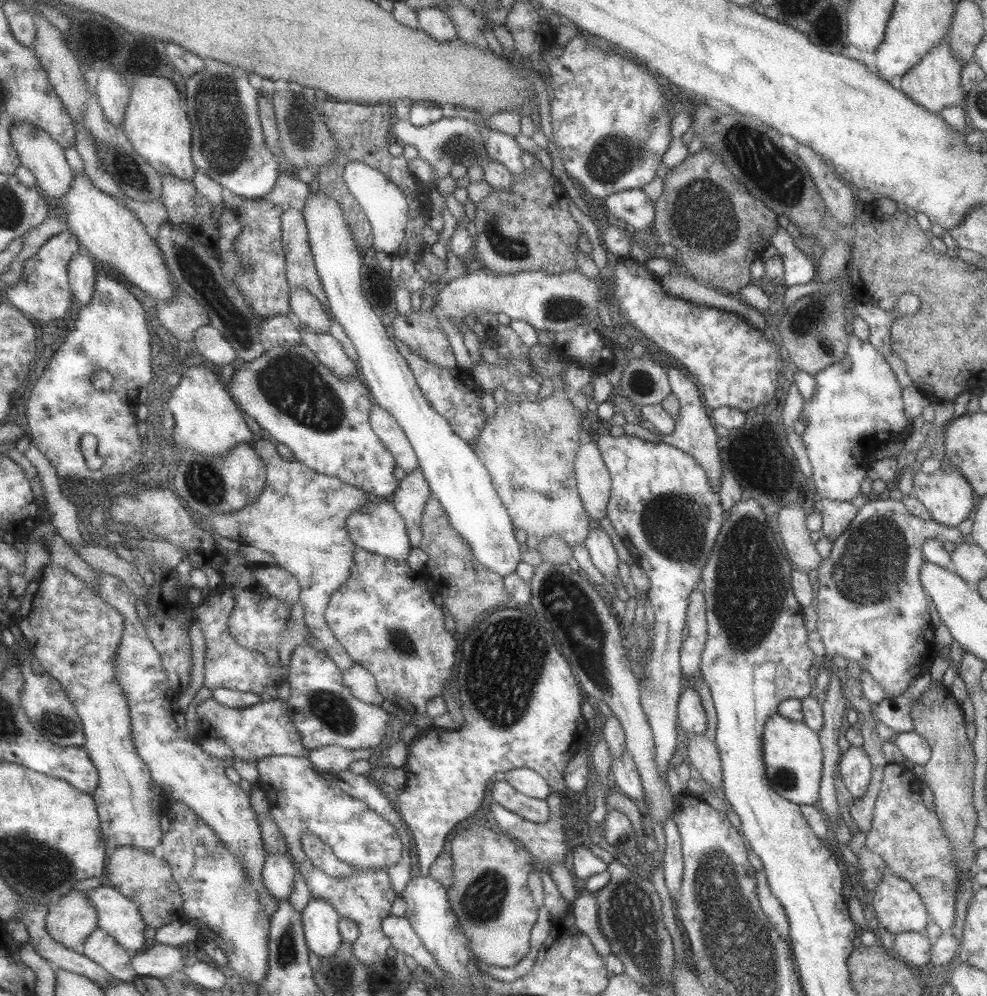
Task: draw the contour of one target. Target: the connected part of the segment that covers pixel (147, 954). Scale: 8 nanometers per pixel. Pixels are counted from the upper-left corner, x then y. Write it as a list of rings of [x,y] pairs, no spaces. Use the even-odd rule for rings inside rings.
[[[155,944],[149,950],[134,953],[133,968],[141,976],[164,979],[187,968],[184,953],[179,947]]]

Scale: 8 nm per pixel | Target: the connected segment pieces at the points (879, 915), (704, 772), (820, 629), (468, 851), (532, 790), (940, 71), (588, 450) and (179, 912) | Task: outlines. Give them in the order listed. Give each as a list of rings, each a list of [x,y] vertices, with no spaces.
[[[885,870],[871,896],[869,911],[893,936],[900,932],[924,932],[930,921],[920,897],[909,882]]]
[[[689,734],[687,737],[686,762],[693,765],[705,783],[721,794],[721,762],[713,741],[703,734]]]
[[[871,496],[866,499],[863,506],[859,507],[857,514],[853,517],[853,520],[849,523],[849,526],[841,532],[837,538],[832,541],[831,552],[827,558],[822,559],[816,572],[818,573],[819,587],[817,590],[817,604],[814,608],[817,612],[817,619],[815,624],[815,631],[819,634],[822,644],[824,645],[825,656],[830,658],[831,656],[840,656],[845,662],[853,661],[858,664],[862,671],[866,671],[870,674],[872,679],[881,686],[885,696],[897,696],[905,693],[905,689],[909,686],[909,683],[921,673],[928,671],[933,659],[937,656],[937,646],[934,642],[934,629],[929,620],[929,604],[925,596],[925,591],[919,583],[919,570],[924,564],[924,558],[922,557],[922,544],[927,539],[937,539],[939,542],[954,542],[955,544],[969,541],[968,537],[963,537],[957,530],[957,527],[946,527],[937,521],[922,520],[918,517],[911,515],[906,509],[901,500],[880,499],[876,496]]]
[[[473,826],[453,838],[452,856],[457,867],[448,896],[476,956],[487,964],[516,967],[532,950],[532,930],[540,915],[529,890],[529,874],[538,865],[529,849],[495,830]]]
[[[517,768],[508,771],[505,775],[505,780],[526,796],[548,800],[553,794],[548,781],[539,772],[531,768]]]
[[[941,41],[937,44],[937,47],[929,50],[929,53],[925,55],[919,62],[905,72],[904,76],[897,79],[895,84],[897,89],[905,93],[905,96],[908,96],[915,104],[927,109],[927,111],[932,113],[937,113],[943,108],[943,106],[959,106],[963,100],[965,92],[961,87],[961,67],[962,65],[957,61],[957,57],[951,53],[951,47],[947,45],[947,41]]]
[[[584,440],[575,459],[576,475],[581,498],[585,503],[585,512],[595,522],[605,516],[605,506],[609,500],[609,473],[599,456],[595,441]]]
[[[135,845],[118,847],[108,860],[106,872],[114,888],[140,905],[141,914],[149,927],[158,929],[175,921],[188,921],[181,886],[173,876],[171,865],[160,852],[149,852]]]

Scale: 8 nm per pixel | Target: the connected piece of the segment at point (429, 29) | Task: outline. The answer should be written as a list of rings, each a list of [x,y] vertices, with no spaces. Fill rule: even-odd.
[[[425,7],[417,10],[420,28],[441,42],[449,42],[459,38],[459,30],[451,16],[442,8]]]

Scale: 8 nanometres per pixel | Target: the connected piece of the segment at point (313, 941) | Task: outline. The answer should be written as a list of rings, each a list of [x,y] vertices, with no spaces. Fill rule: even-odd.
[[[313,897],[303,909],[306,939],[319,958],[337,956],[345,943],[340,931],[341,913],[329,901]]]

